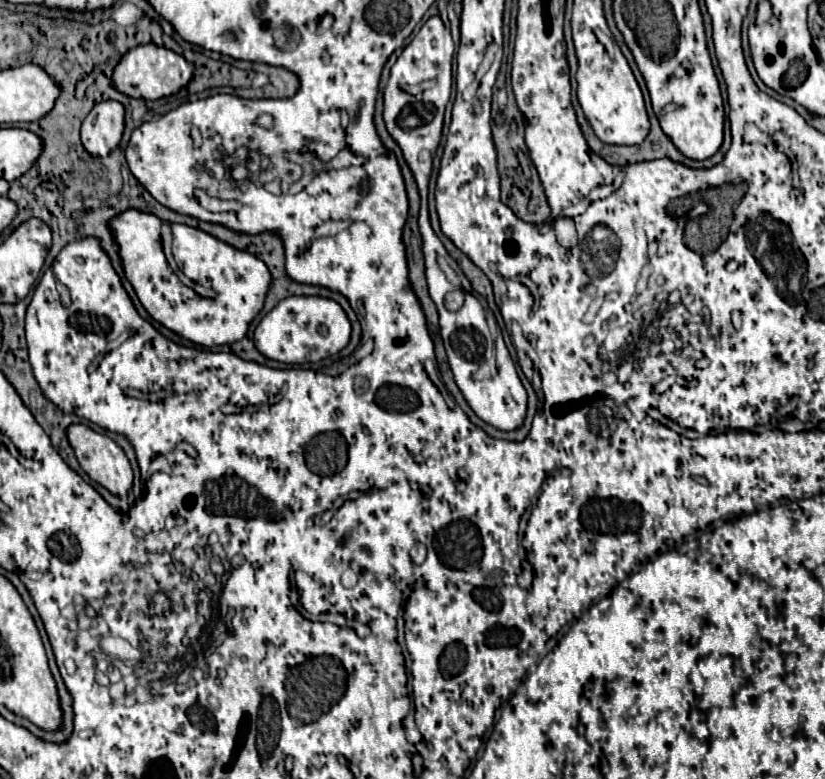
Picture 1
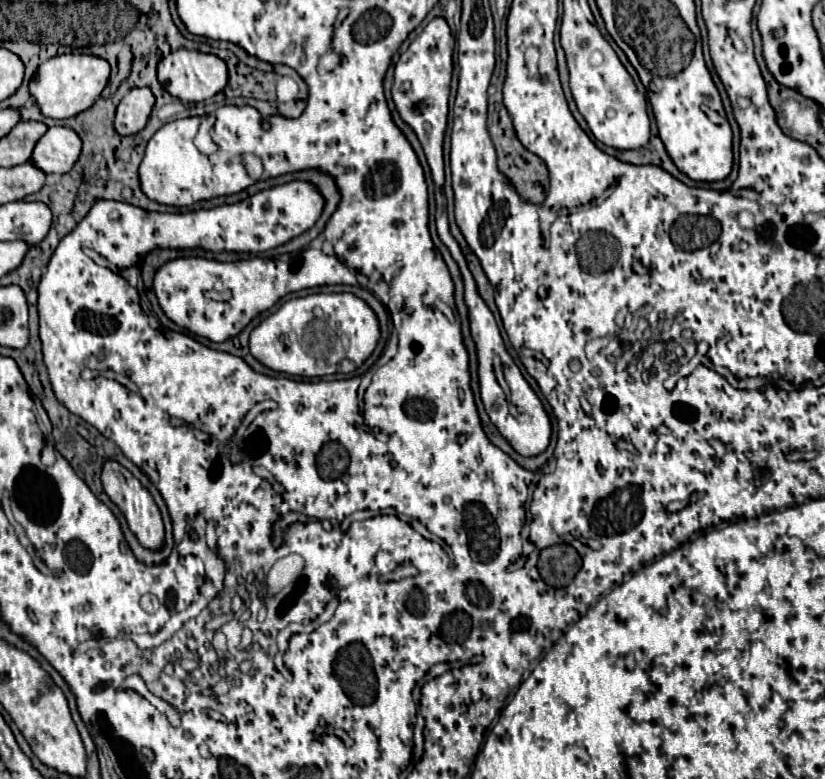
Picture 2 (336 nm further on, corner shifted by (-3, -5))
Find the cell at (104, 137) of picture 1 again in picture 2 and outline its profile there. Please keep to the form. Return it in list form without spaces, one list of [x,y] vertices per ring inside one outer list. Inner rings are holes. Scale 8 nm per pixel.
[[[132,88],[118,104],[116,118],[114,118],[114,130],[120,136],[138,134],[150,116],[150,110],[154,106],[154,96],[148,88]]]

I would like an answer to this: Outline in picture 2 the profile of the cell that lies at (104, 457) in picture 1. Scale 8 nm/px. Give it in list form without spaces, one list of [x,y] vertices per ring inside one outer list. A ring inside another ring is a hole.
[[[108,458],[102,464],[102,474],[100,474],[104,492],[110,496],[110,500],[124,512],[126,522],[130,526],[130,530],[136,534],[136,538],[140,540],[142,546],[146,548],[158,548],[164,542],[164,524],[160,518],[160,510],[154,502],[154,498],[150,496],[150,492],[140,484],[138,478],[132,476],[130,470],[126,470],[120,462],[116,462],[114,458]]]

